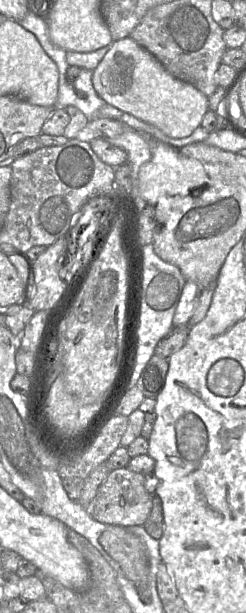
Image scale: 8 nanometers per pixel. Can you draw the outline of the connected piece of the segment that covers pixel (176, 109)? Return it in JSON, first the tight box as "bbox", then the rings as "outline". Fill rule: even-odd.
{"bbox":[92,36,208,138],"outline":[[[130,36],[113,41],[92,71],[92,85],[109,105],[146,122],[171,138],[184,138],[201,126],[208,97],[191,84],[174,78],[163,65]]]}

